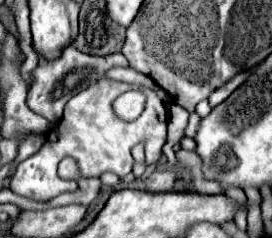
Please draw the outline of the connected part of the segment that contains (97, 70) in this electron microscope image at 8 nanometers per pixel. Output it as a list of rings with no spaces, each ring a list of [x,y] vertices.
[[[67,46],[63,50],[63,56],[53,62],[39,62],[39,66],[33,70],[33,84],[27,94],[27,106],[33,112],[39,112],[47,120],[61,120],[63,108],[71,96],[75,96],[79,90],[95,84],[97,80],[105,78],[107,70],[113,66],[127,66],[127,58],[123,54],[109,54],[109,56],[91,56],[85,52],[79,52],[73,46]]]

